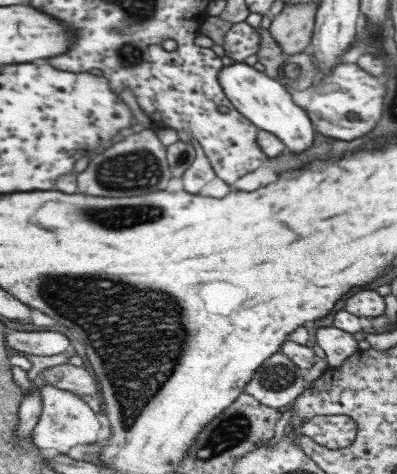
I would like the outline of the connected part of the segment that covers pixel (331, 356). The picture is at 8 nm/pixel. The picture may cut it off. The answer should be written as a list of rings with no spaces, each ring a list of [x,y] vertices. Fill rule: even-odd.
[[[331,326],[317,327],[315,345],[323,350],[329,368],[337,368],[348,356],[359,350],[351,334]]]

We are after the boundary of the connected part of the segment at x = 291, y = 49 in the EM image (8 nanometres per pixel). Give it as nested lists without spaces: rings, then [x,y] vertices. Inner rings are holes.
[[[313,1],[307,3],[285,3],[283,9],[270,17],[268,31],[281,47],[285,56],[303,52],[309,42],[313,28],[313,14],[316,14]]]

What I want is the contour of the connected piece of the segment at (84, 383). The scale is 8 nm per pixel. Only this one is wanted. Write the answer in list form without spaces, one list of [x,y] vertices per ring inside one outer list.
[[[70,363],[49,367],[38,373],[45,379],[45,385],[51,385],[61,390],[71,391],[81,396],[94,396],[97,392],[95,386],[97,379],[82,366],[74,366]]]

